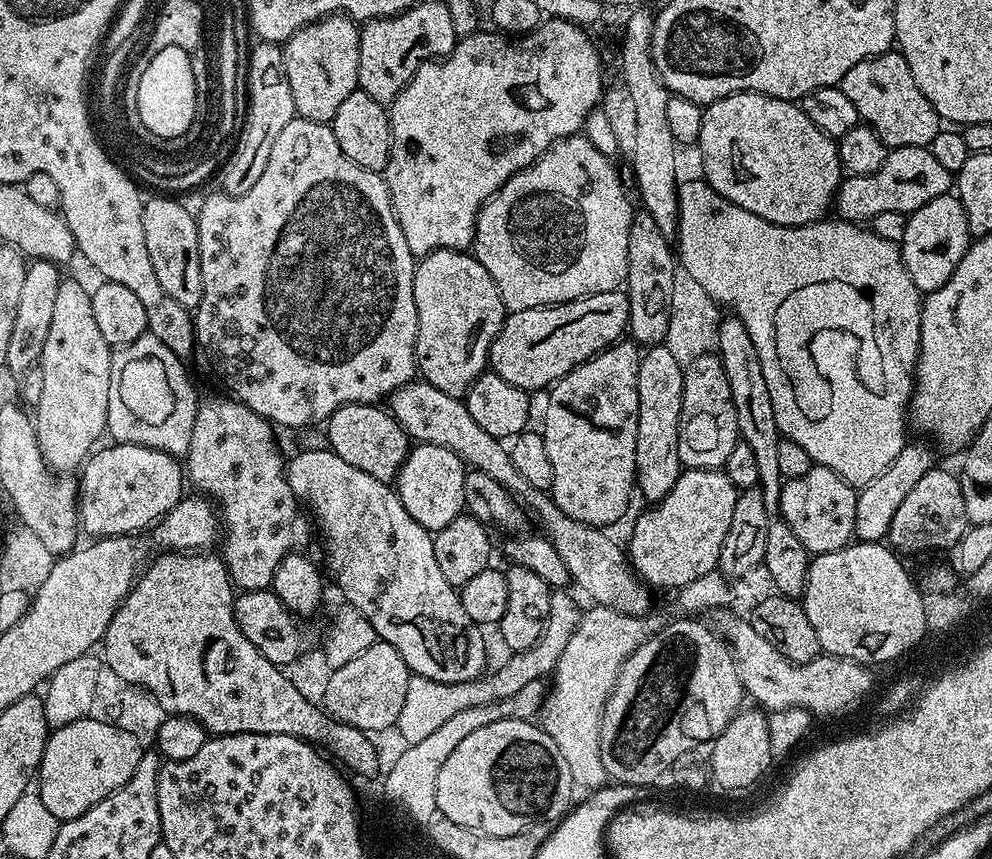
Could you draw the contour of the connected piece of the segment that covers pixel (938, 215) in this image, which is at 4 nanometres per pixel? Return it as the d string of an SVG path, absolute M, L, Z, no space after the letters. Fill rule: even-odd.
M949 194L926 202L926 206L908 216L906 234L902 234L898 247L914 286L921 294L927 294L950 282L950 274L958 270L958 262L962 262L969 243L966 210L959 196Z

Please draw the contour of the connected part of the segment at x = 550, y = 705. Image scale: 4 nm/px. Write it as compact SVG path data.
M719 569L696 578L677 591L676 604L657 605L643 616L622 614L610 607L591 605L581 615L569 645L562 652L538 716L544 732L554 739L562 758L570 766L575 789L595 790L607 783L608 775L601 760L601 718L617 676L626 658L645 641L656 637L666 626L685 616L727 609L733 600L731 581Z

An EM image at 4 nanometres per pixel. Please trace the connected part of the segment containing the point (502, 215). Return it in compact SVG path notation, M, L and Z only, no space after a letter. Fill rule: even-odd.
M583 134L568 136L565 140L559 140L557 144L551 144L529 168L524 168L518 174L514 174L480 207L471 251L474 253L476 260L482 262L482 266L486 266L486 274L490 274L490 278L494 278L494 282L498 286L498 294L508 312L541 308L543 304L565 304L590 294L615 292L627 281L628 235L632 225L634 205L628 201L628 196L624 193L624 184L620 181L620 176L616 173L616 168L612 163L613 161L609 157L603 156L588 141L587 136Z

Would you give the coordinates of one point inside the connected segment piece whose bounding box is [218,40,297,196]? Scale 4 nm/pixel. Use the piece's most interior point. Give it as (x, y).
(270, 107)

